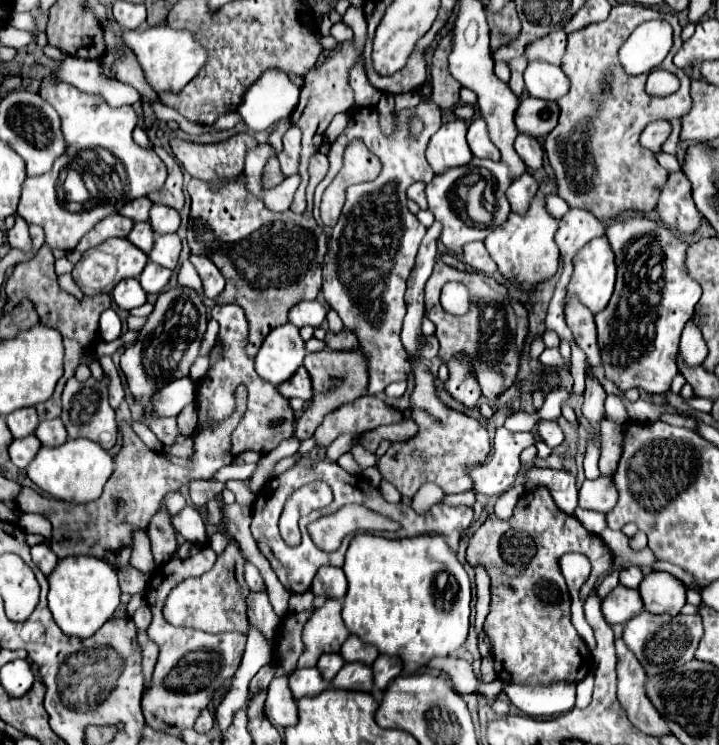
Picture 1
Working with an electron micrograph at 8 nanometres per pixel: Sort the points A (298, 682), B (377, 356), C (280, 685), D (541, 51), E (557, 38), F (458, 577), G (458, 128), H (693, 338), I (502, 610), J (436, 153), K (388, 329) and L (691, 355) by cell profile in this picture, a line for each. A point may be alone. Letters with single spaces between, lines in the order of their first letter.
A
B K
C
D E
F
G J
H L
I

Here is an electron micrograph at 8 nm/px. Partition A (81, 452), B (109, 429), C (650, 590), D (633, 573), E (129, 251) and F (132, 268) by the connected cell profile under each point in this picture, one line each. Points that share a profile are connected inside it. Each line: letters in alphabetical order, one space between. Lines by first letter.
A
B
C
D
E F

